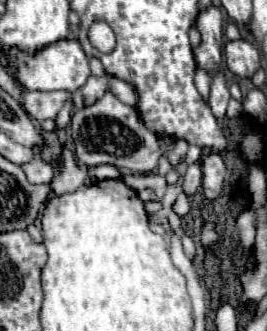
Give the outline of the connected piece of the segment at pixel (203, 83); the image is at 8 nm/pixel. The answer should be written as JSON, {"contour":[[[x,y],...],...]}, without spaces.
{"contour":[[[197,71],[195,73],[195,87],[197,87],[197,91],[199,91],[199,95],[205,103],[207,103],[207,97],[209,97],[209,85],[211,85],[209,75],[205,71]]]}

